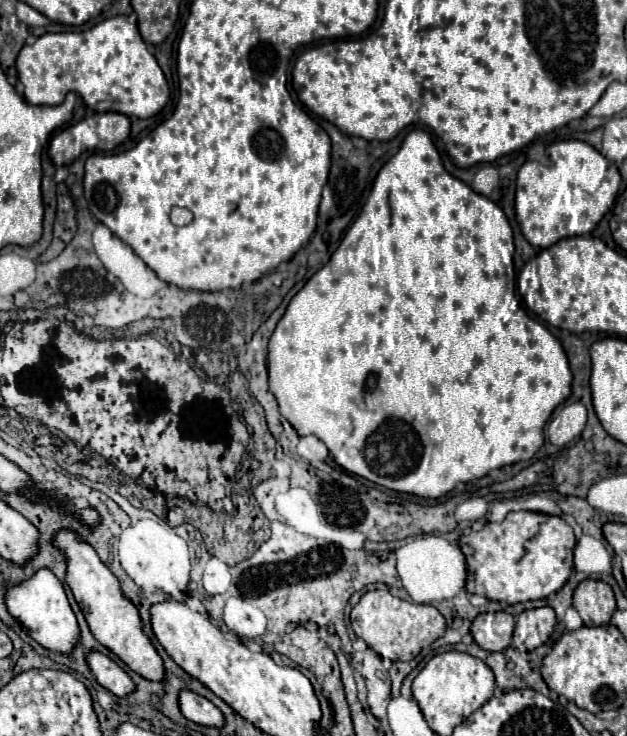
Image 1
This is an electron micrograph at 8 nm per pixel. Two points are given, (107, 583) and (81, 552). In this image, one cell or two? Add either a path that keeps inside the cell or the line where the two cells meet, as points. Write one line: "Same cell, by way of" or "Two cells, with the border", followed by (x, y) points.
Same cell, by way of (96, 567)

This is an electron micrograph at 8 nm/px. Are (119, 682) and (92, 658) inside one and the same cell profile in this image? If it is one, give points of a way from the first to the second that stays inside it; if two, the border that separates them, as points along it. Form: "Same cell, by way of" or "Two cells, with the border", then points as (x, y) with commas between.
Same cell, by way of (119, 680), (107, 675)

